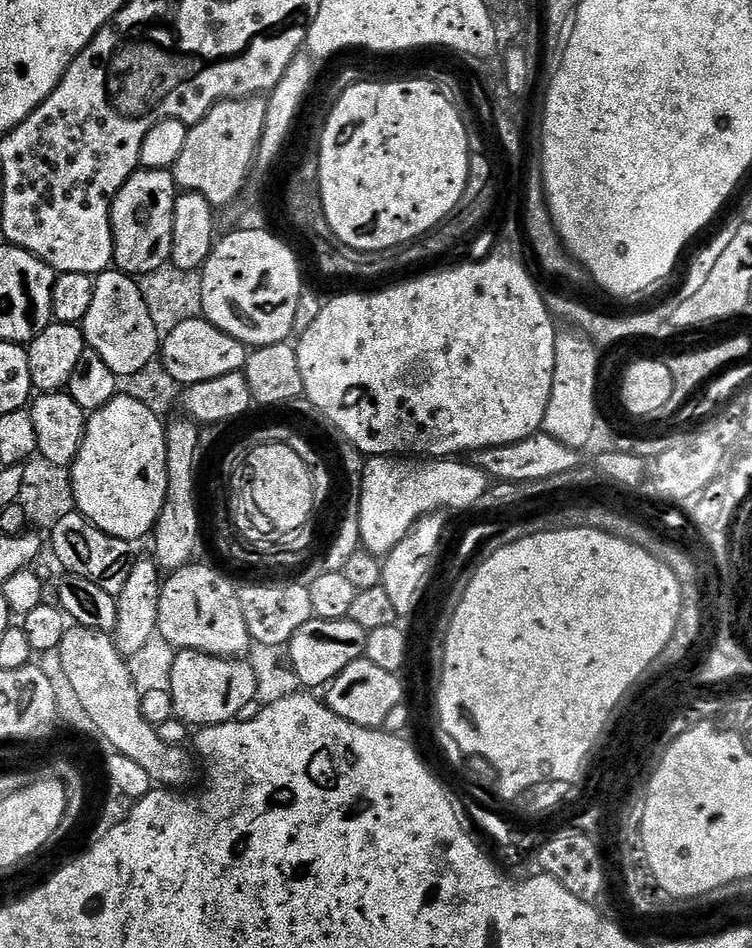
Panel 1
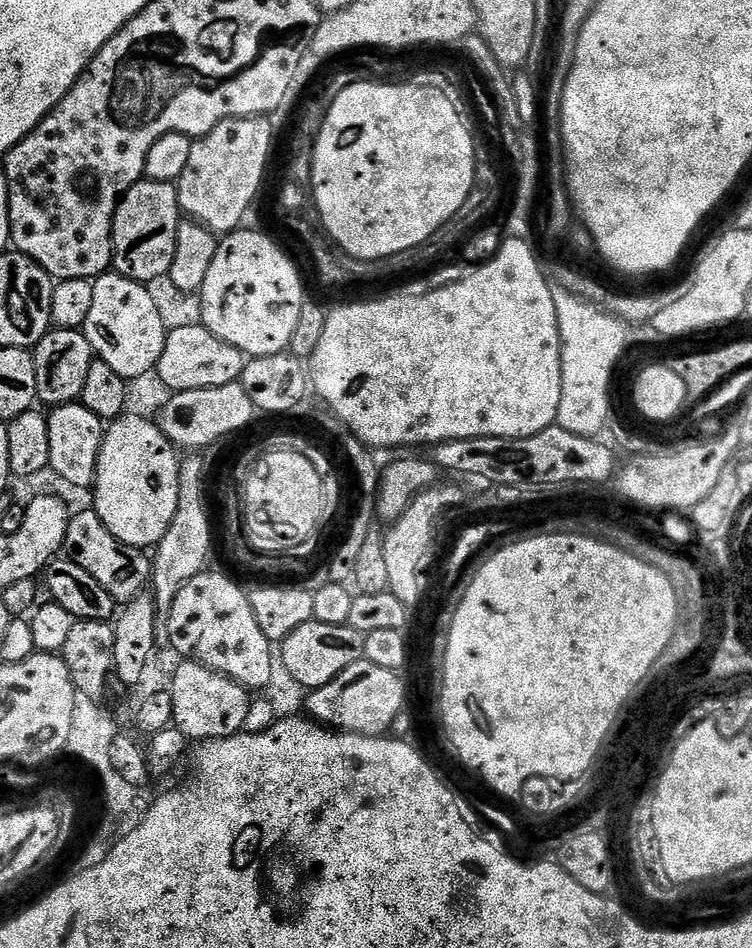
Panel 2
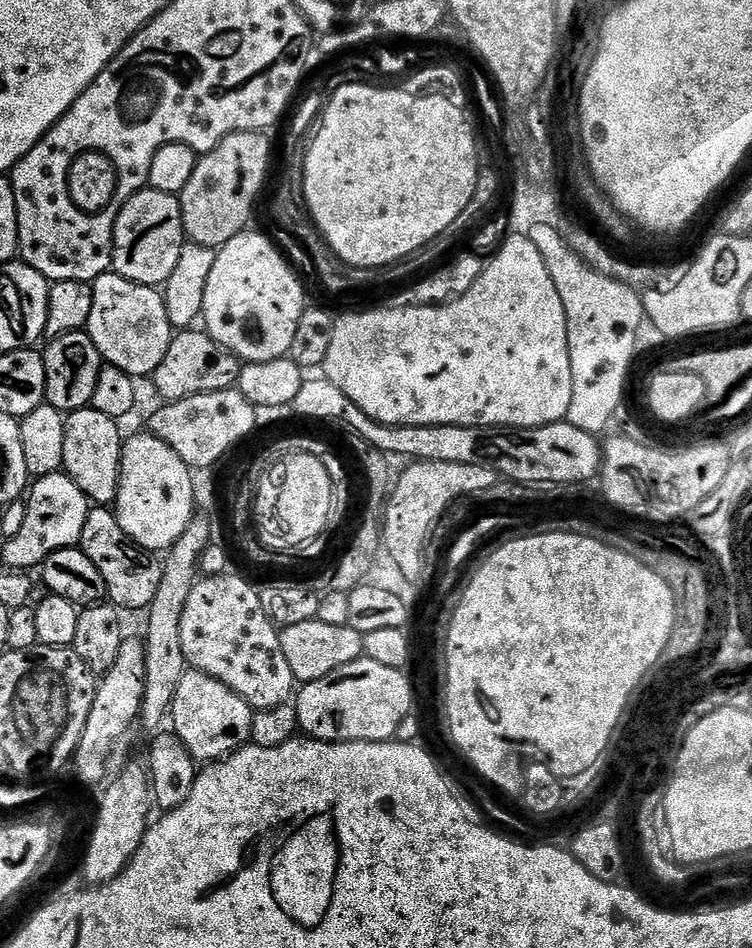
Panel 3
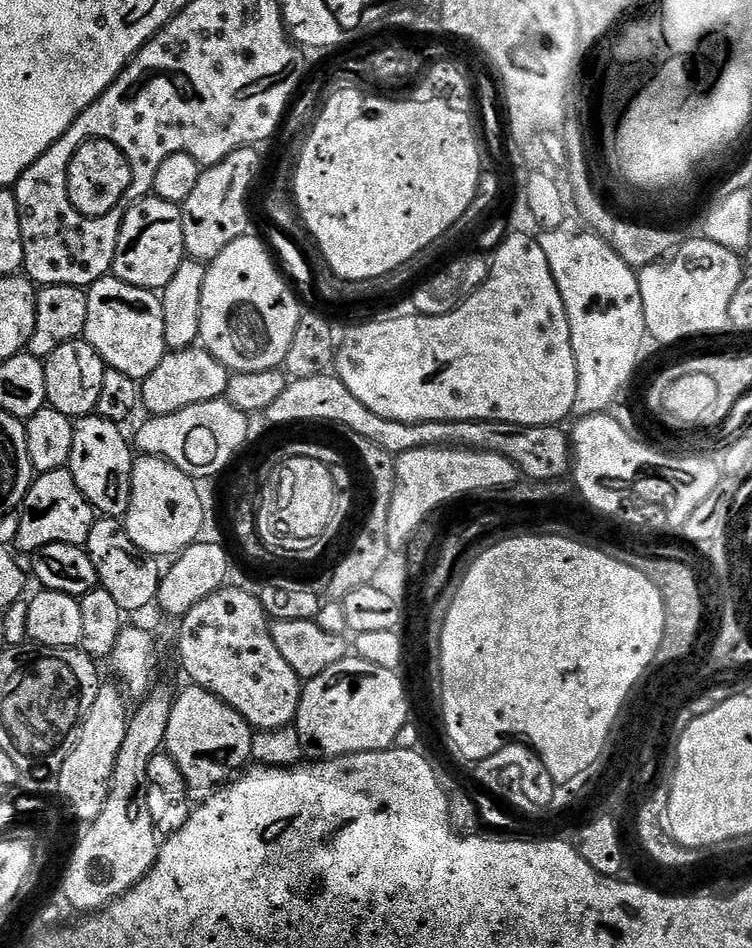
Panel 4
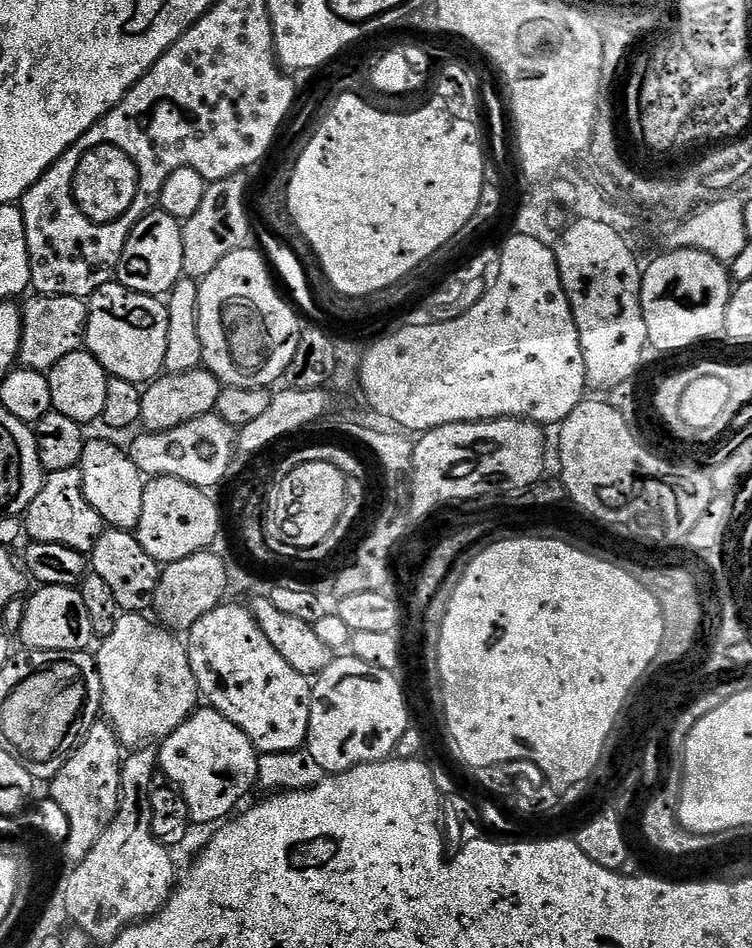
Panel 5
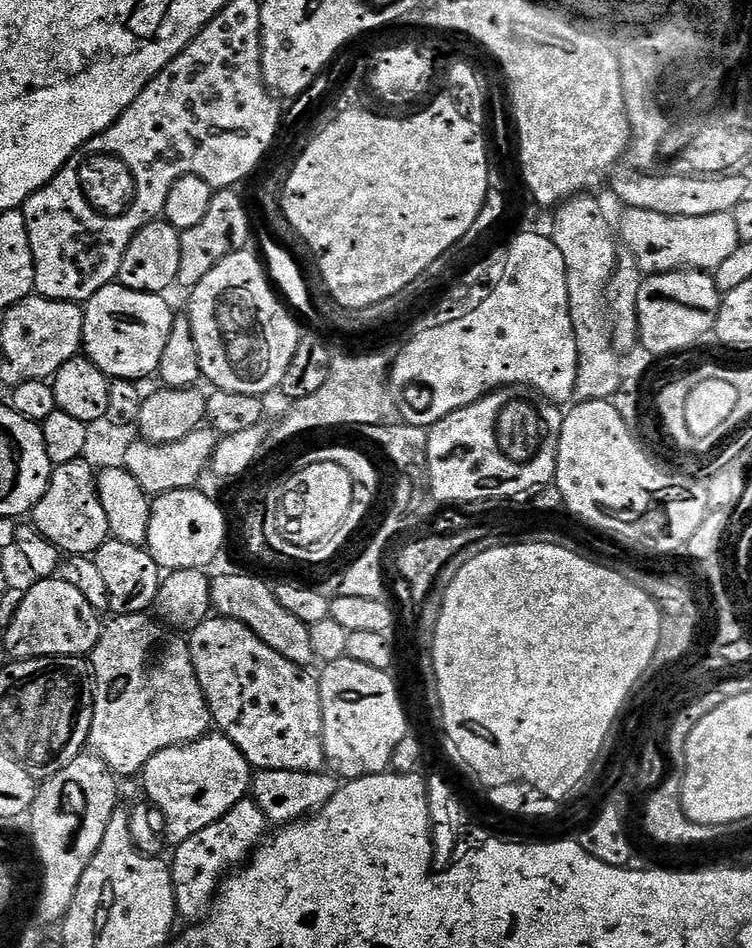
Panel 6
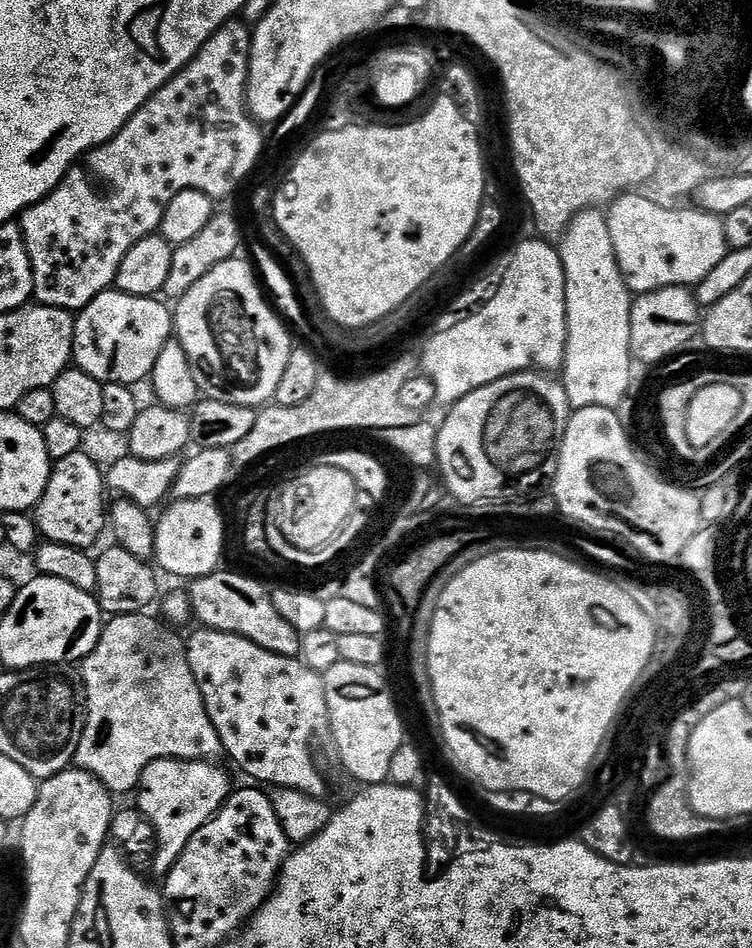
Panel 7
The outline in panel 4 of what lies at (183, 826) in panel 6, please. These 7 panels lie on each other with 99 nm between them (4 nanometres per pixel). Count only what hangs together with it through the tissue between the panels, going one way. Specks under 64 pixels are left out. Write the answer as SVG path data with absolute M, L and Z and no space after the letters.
M188 686L172 701L164 748L174 758L178 770L182 770L189 789L196 791L197 788L204 794L229 783L252 760L253 735L252 725L244 721L242 714L235 712L213 692Z

